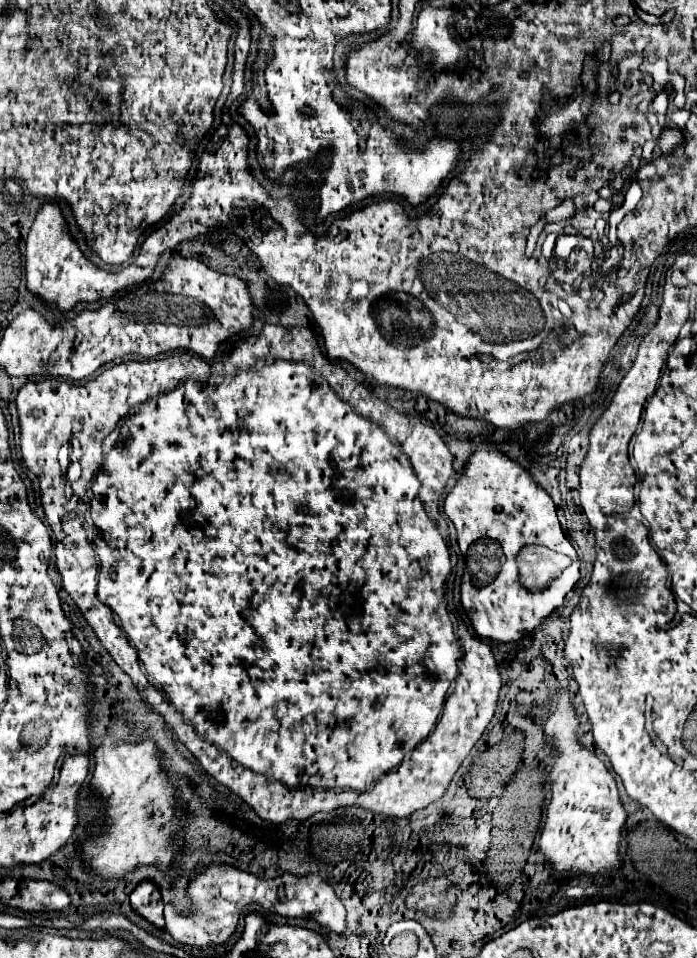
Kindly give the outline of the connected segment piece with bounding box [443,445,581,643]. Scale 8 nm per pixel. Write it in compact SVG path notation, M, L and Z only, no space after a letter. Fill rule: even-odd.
M491 445L479 447L467 461L463 477L445 497L445 515L457 529L457 543L465 555L465 577L461 583L461 603L467 611L475 633L483 639L511 643L535 631L581 579L575 547L565 537L551 497L535 485L517 463L495 451ZM527 543L539 543L571 557L573 563L563 569L559 579L543 593L521 589L515 555Z

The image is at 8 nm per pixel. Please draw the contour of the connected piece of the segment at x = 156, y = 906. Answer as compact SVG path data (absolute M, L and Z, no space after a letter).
M151 881L139 883L137 889L129 895L129 901L131 901L131 907L133 907L133 911L137 915L141 915L143 919L147 919L157 929L165 929L161 893L157 891L157 887Z

